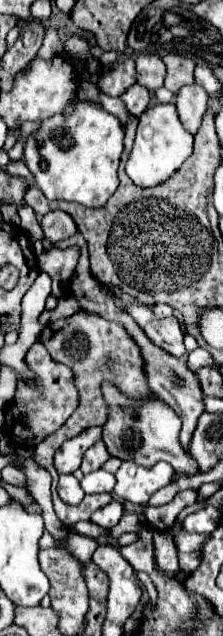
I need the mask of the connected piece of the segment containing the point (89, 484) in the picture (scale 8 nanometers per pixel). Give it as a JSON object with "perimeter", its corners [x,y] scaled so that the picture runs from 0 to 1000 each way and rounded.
{"perimeter":[[[430,739],[430,742],[386,745],[359,761],[368,761],[368,767],[377,767],[386,777],[430,777],[430,774],[484,774],[484,777],[502,777],[520,752],[511,752],[511,745],[475,742],[475,739]]]}

